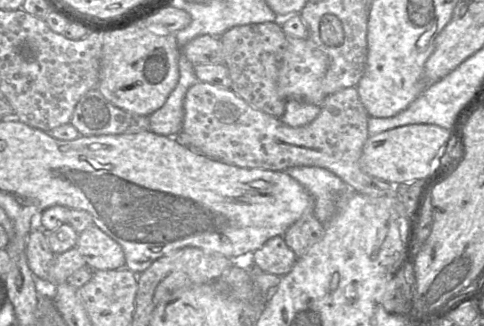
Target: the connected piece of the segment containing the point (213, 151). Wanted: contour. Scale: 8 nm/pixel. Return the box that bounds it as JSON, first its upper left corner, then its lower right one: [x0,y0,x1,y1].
[175,82,397,197]

